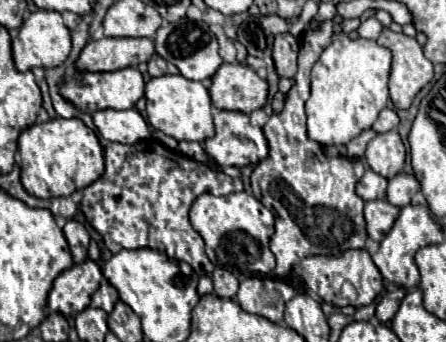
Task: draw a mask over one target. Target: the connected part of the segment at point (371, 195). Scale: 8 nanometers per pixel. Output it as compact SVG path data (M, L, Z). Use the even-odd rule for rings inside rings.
M367 169L365 175L361 177L361 181L357 183L357 195L363 201L385 199L385 191L387 191L387 179L371 169Z

